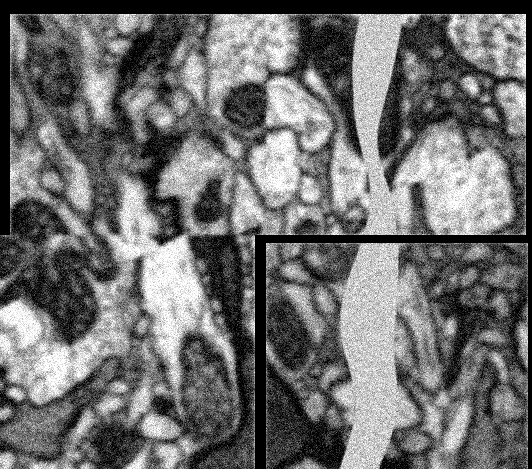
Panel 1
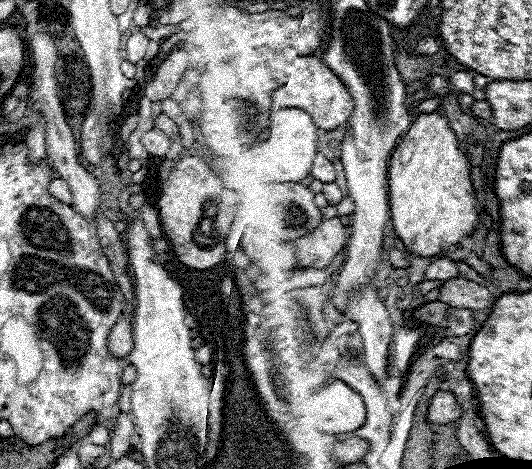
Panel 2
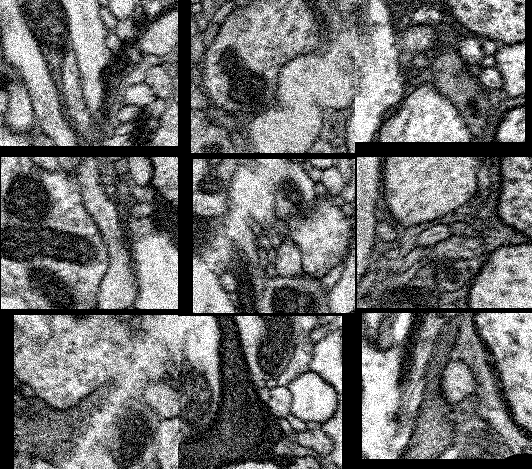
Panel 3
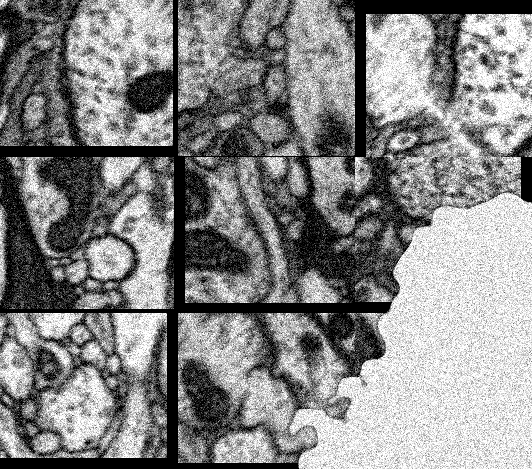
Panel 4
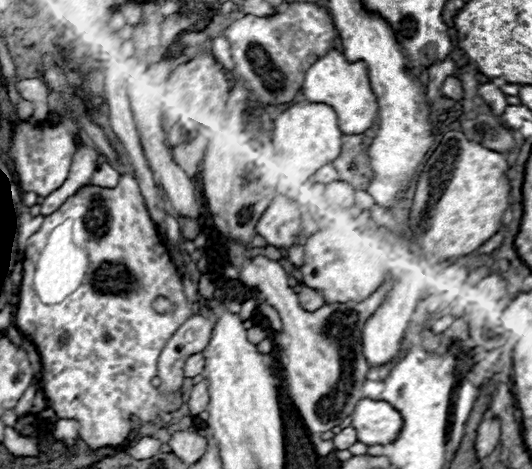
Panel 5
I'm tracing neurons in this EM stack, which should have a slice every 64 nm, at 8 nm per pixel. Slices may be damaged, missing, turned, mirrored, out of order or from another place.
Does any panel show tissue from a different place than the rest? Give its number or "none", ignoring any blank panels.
none

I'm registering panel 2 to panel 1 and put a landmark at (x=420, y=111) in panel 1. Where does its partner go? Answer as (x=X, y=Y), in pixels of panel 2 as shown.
(x=413, y=100)

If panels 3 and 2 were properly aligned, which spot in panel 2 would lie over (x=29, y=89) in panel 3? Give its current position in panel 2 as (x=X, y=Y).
(x=47, y=140)

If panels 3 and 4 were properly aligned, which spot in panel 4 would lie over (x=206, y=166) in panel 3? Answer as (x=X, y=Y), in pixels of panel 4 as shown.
(x=348, y=178)

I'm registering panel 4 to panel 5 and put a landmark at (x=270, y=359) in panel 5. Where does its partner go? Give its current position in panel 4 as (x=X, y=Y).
(x=0, y=192)

